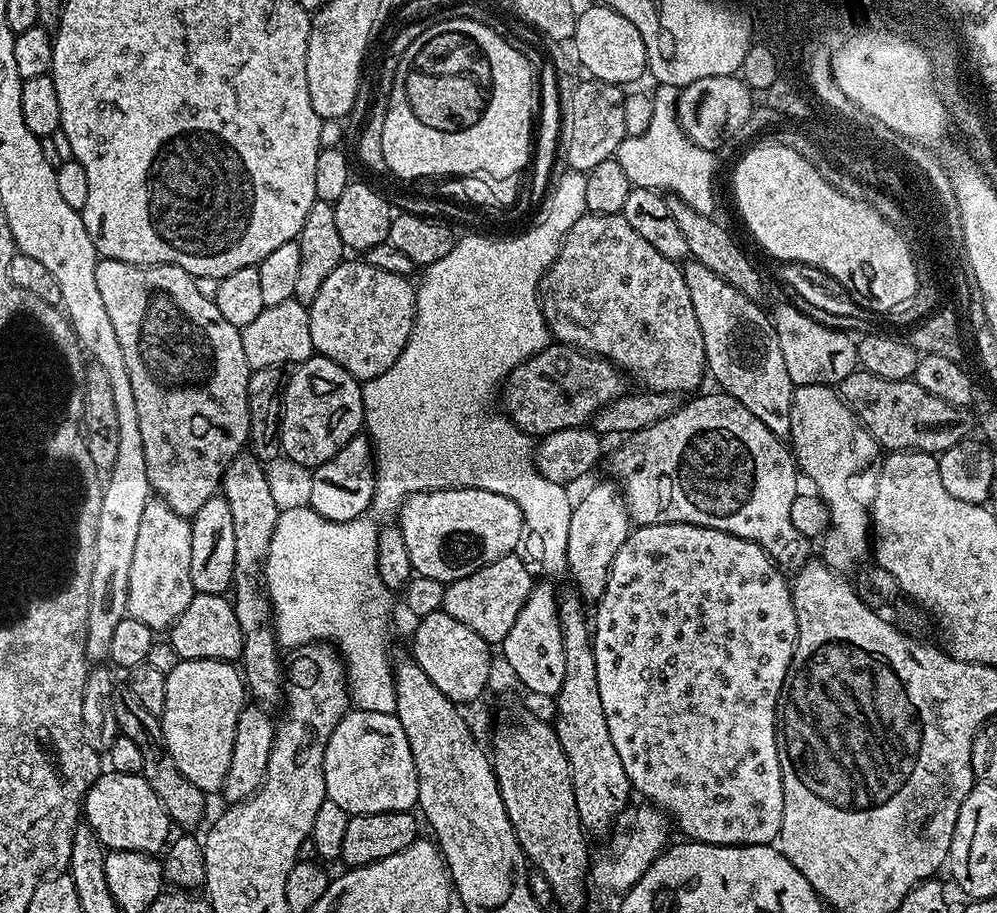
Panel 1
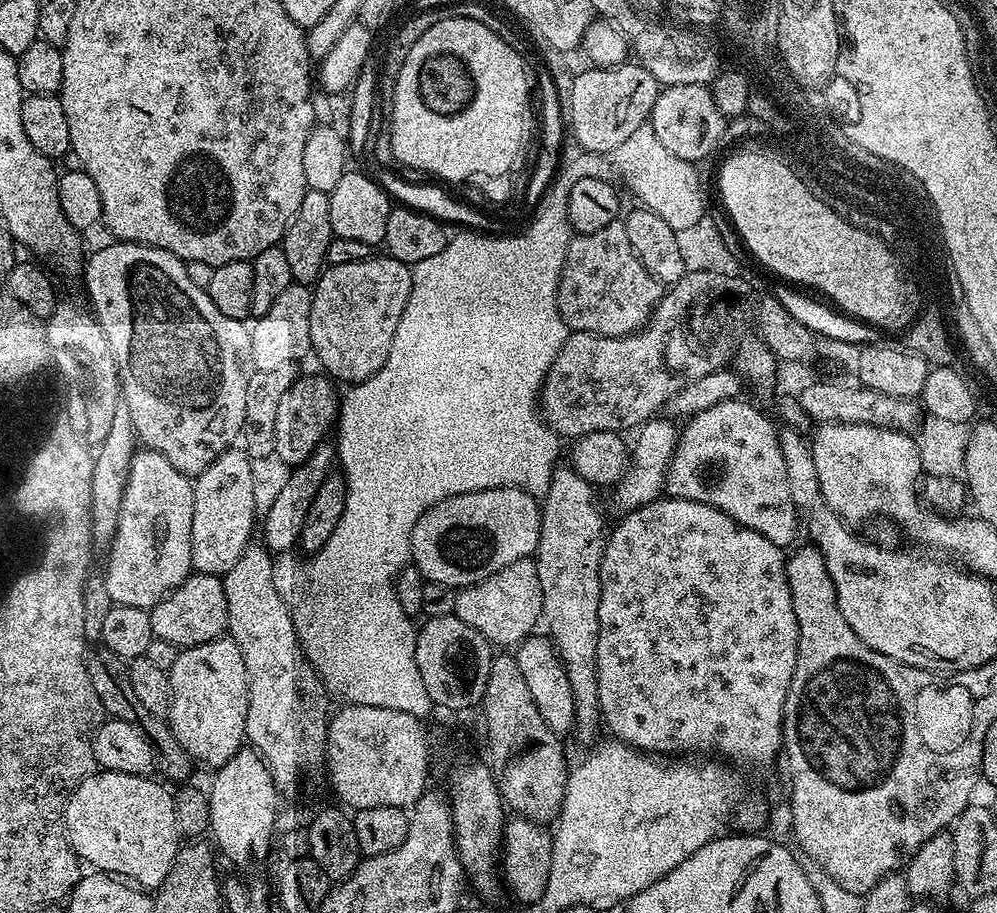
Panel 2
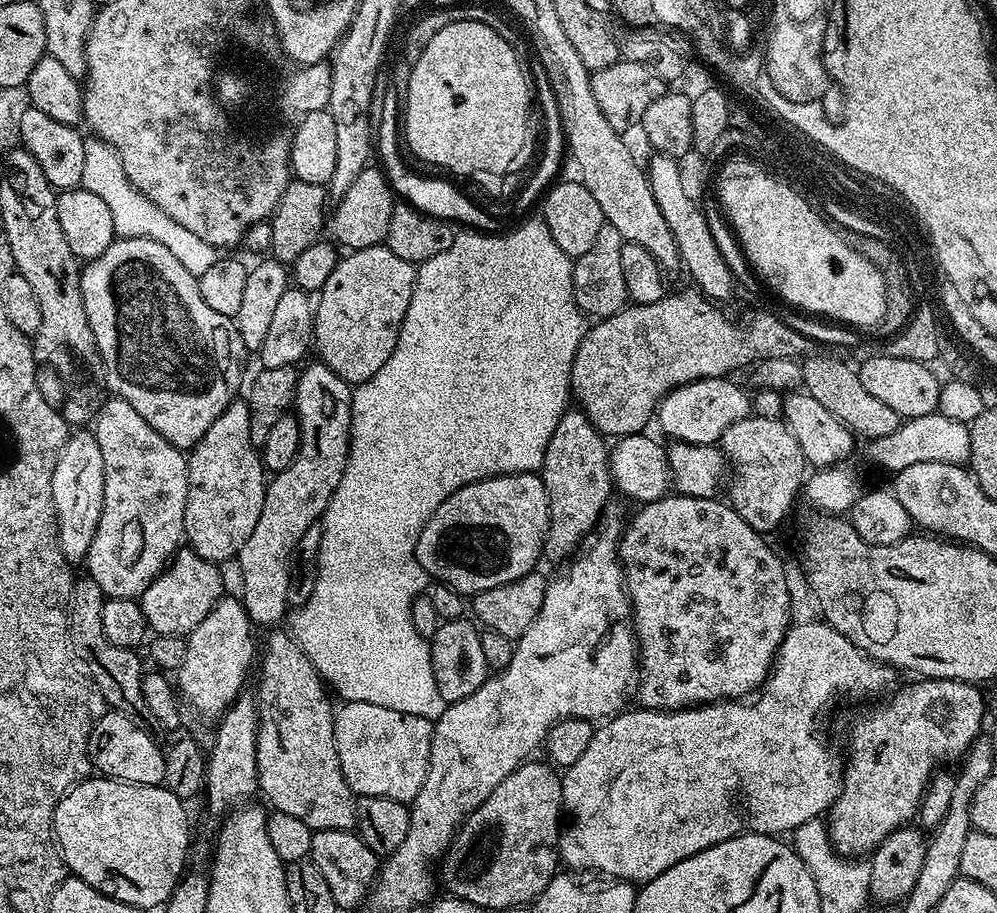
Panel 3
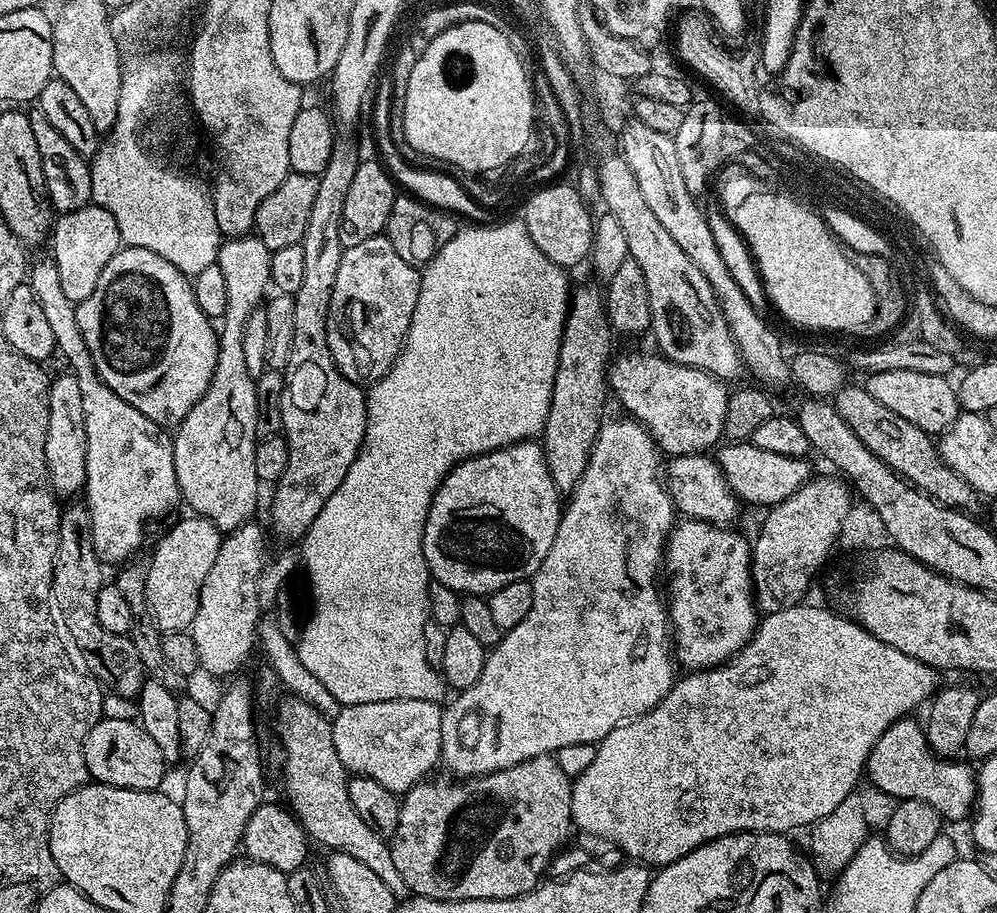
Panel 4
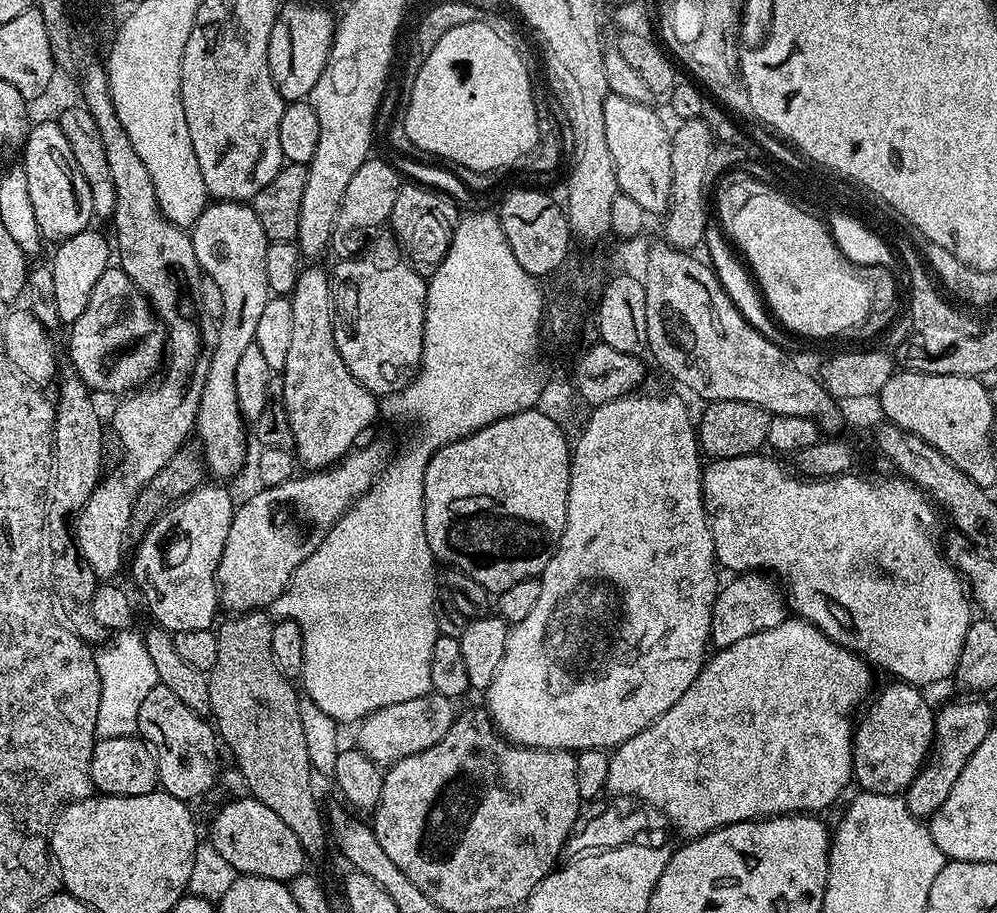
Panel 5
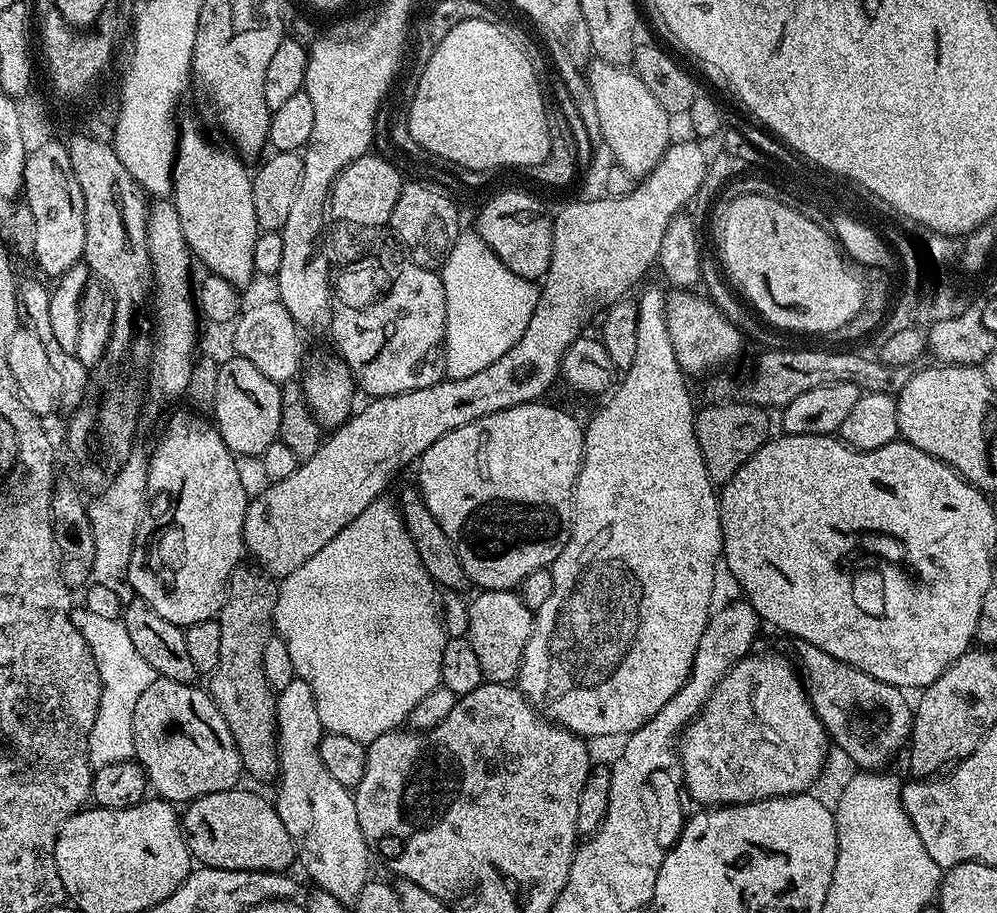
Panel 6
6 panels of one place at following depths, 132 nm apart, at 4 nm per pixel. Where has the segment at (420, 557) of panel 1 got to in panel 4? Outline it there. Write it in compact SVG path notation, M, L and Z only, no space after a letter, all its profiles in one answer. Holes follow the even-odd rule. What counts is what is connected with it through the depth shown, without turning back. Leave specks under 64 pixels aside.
M524 440L523 443L512 444L509 448L500 448L498 451L487 452L482 456L471 456L449 470L432 499L430 514L426 518L424 527L424 557L428 563L431 579L442 586L450 586L450 590L455 592L485 598L491 596L493 592L502 590L502 586L510 586L510 582L529 579L535 576L538 566L542 566L542 558L550 554L550 546L554 546L554 534L558 534L561 515L562 494L556 488L554 478L550 478L544 449L536 440Z

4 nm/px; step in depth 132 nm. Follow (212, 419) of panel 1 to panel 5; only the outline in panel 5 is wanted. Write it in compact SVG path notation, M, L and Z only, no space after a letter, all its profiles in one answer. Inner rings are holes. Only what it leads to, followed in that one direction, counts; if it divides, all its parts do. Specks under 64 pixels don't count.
M118 266L108 267L102 278L94 282L94 294L90 294L82 318L70 325L69 332L72 333L68 336L71 367L76 369L89 389L128 394L147 385L157 375L162 364L162 340L161 337L159 340L156 336L148 336L152 332L152 316L154 320L154 309L148 303L148 297Z

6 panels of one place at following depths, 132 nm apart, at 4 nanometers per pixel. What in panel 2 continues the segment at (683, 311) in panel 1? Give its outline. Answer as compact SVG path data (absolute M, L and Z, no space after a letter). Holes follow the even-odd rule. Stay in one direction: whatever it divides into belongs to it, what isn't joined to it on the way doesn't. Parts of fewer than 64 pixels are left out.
M623 223L602 226L594 234L571 237L558 282L558 314L573 332L599 336L629 336L652 317L662 295L661 285L634 255Z

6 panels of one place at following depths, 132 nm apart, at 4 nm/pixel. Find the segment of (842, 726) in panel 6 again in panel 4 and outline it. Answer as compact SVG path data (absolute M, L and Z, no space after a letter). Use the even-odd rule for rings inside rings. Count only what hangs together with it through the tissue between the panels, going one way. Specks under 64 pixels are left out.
M916 718L896 720L884 731L882 738L878 738L866 765L867 779L872 779L872 784L878 791L893 796L893 801L921 800L934 806L934 810L938 810L938 814L945 821L964 819L967 821L973 815L978 803L978 776L974 768L971 768L973 765L971 763L959 764L961 762L959 759L936 755L932 747L928 745L928 733L922 727L921 721L919 724L918 721L912 719Z

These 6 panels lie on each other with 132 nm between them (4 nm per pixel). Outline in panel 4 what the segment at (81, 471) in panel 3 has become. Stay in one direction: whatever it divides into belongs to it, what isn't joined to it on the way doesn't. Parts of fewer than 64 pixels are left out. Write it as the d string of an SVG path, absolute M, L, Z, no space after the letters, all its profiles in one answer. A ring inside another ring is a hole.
M64 371L49 381L46 436L46 462L49 483L57 497L79 495L83 491L86 470L86 422L82 390L75 373Z

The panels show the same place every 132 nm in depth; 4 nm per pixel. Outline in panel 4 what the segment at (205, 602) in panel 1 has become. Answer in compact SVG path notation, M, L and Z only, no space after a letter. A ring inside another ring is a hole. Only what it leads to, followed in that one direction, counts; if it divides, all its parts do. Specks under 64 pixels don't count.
M188 514L185 520L178 521L157 542L156 549L152 552L152 560L147 561L148 577L145 582L145 598L148 600L149 610L162 633L183 632L191 629L194 614L198 614L202 582L206 582L206 574L210 574L210 566L214 566L214 558L218 558L221 539L221 532L209 520L195 514Z

